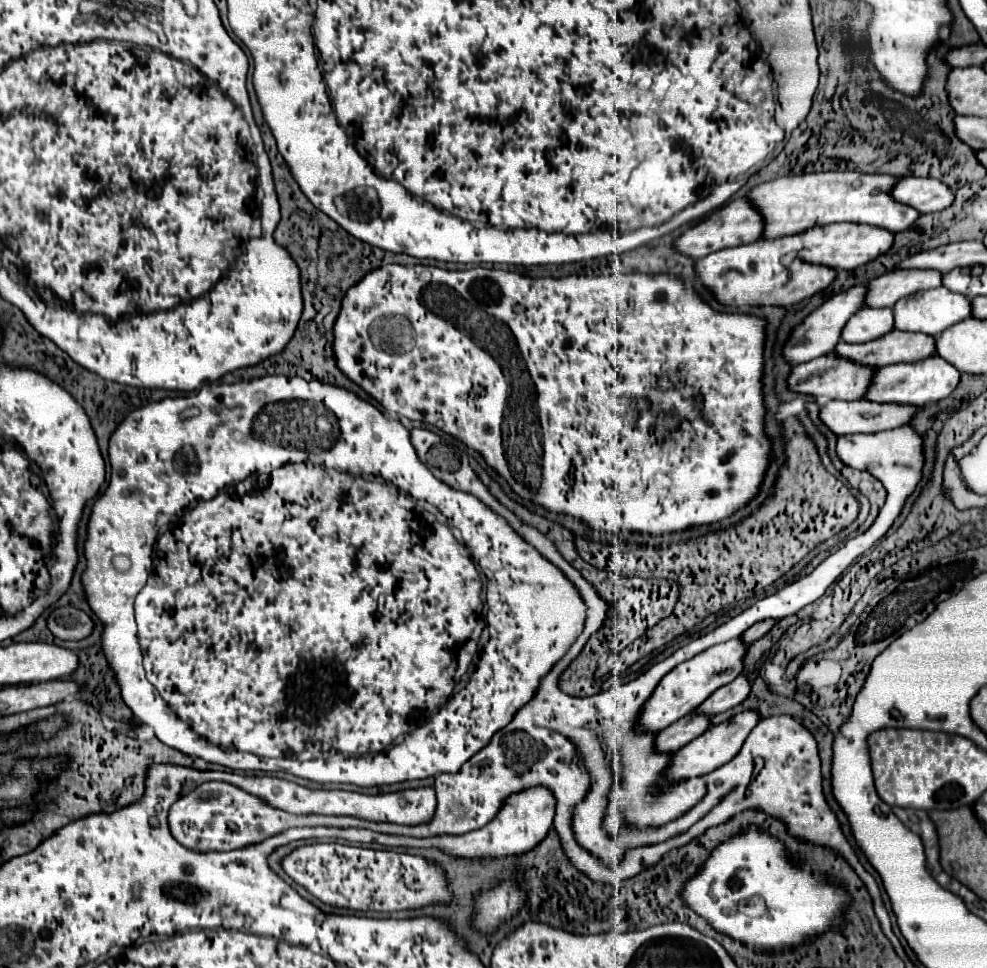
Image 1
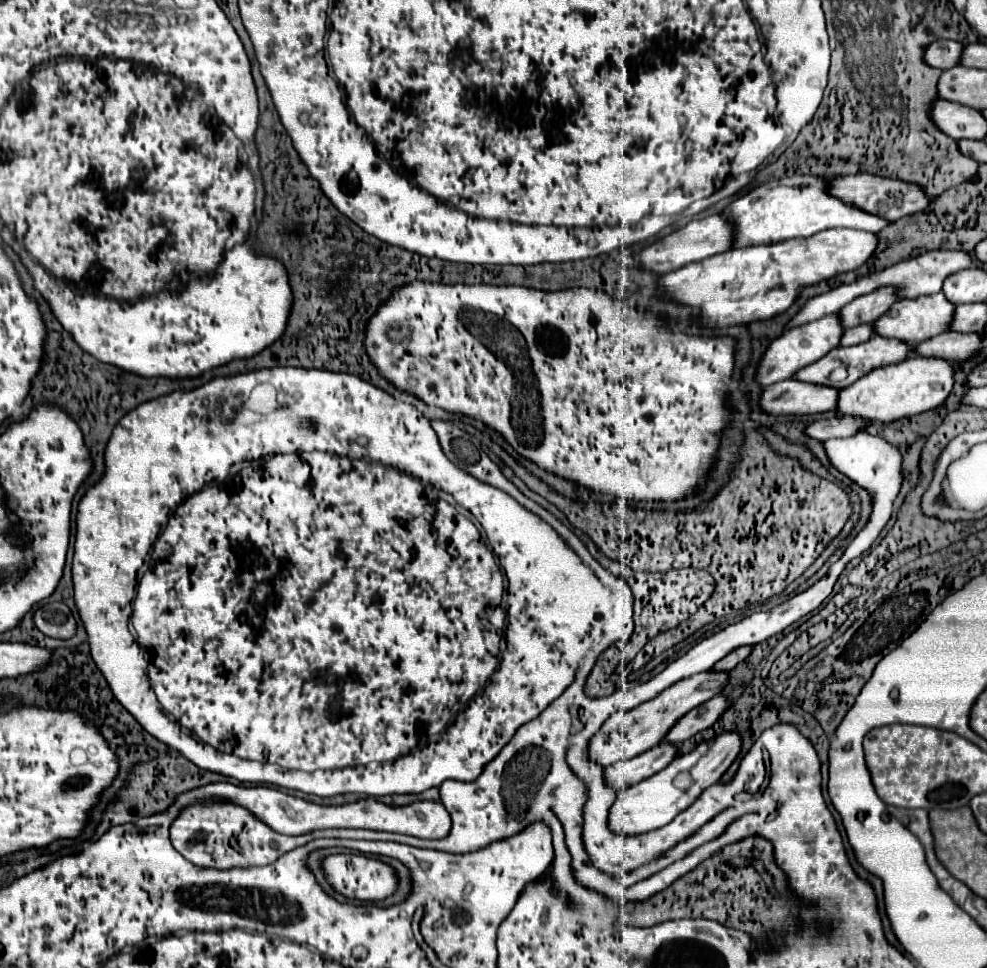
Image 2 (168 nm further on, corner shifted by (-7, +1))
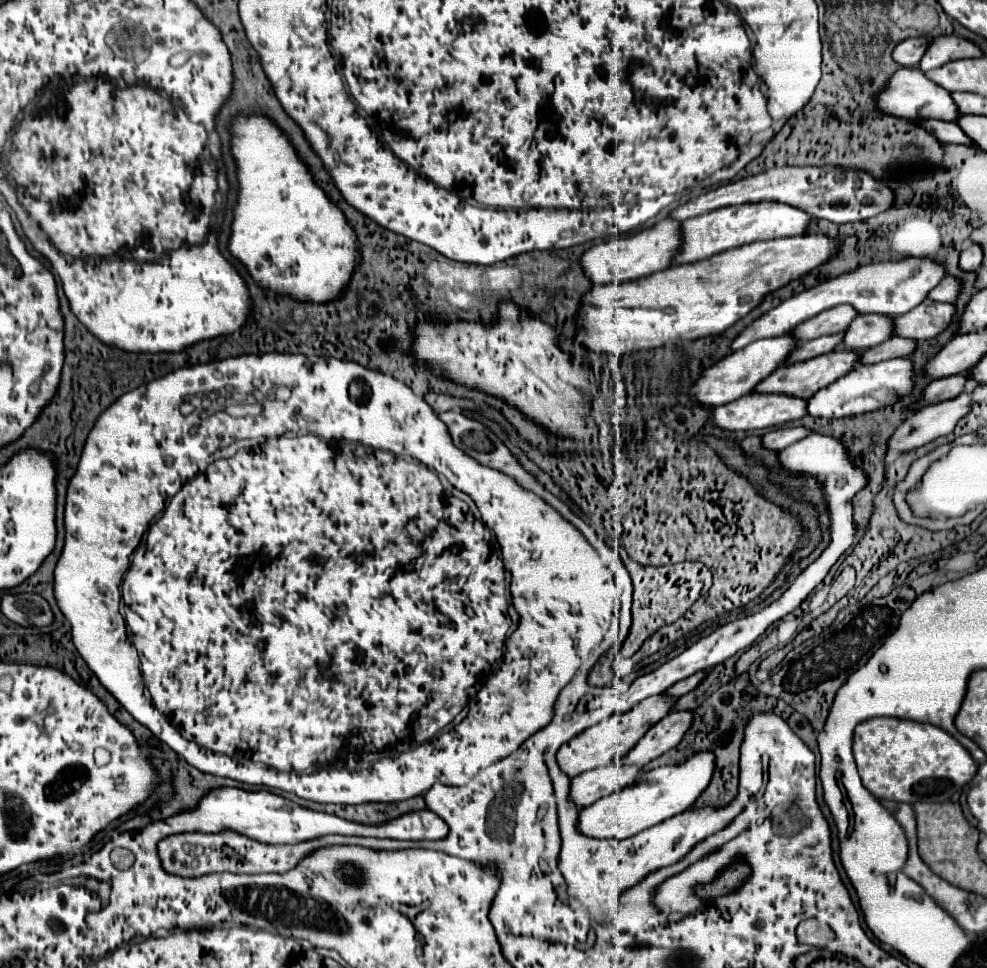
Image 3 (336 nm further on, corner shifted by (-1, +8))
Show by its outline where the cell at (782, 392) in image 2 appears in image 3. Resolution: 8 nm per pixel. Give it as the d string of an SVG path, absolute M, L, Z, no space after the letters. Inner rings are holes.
M749 392L725 406L717 406L713 410L713 422L719 428L727 428L733 432L739 430L763 430L763 428L771 428L771 426L781 426L785 422L791 420L799 420L803 418L805 412L805 404L807 400L801 400L797 396L779 396L779 394L765 394L765 392Z

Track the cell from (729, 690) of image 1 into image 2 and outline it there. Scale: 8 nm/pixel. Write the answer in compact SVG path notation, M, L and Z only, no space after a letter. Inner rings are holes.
M715 695L707 703L695 707L691 713L687 713L683 719L679 719L673 725L673 729L663 739L663 743L681 745L683 741L695 737L699 731L711 727L715 723L715 719L719 719L719 715L723 715L723 707L727 707L727 703L729 701L723 695Z

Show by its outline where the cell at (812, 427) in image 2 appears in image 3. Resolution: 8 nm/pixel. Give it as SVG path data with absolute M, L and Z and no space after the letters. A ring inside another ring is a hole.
M791 426L791 428L775 428L763 434L763 446L769 450L783 450L787 446L791 446L793 442L805 438L813 434L813 430L805 428L805 426Z

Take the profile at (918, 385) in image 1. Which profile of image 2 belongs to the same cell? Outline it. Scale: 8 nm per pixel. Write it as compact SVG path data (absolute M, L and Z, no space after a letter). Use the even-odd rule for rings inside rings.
M909 357L901 363L879 367L853 385L839 391L837 411L849 417L863 417L869 421L897 421L901 417L919 415L939 407L953 389L953 367L943 359Z

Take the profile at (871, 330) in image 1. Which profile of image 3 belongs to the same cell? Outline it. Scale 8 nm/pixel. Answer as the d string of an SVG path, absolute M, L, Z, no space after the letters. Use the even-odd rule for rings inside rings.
M845 332L841 334L835 334L835 336L821 336L817 340L809 340L805 344L801 344L797 348L797 352L793 352L789 356L787 362L801 362L801 360L809 360L809 358L815 358L815 356L821 356L821 354L827 354L827 352L833 352L841 346L841 336L845 336Z

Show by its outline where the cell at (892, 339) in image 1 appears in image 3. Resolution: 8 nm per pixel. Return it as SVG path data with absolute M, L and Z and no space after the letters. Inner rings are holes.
M833 350L829 354L817 356L813 360L807 362L793 362L793 364L785 364L781 368L777 368L771 376L767 376L765 380L761 380L761 384L757 384L757 392L779 392L779 394L789 394L789 396L799 396L799 398L811 398L817 390L829 386L831 382L839 380L841 376L845 376L847 372L851 372L857 366L859 360L859 352L845 352L843 350Z

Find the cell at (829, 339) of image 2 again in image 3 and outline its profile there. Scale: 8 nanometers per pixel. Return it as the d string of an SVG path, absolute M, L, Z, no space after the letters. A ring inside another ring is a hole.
M783 334L777 338L765 338L765 340L757 340L733 354L729 354L727 358L723 358L721 362L717 362L715 366L707 368L701 378L697 380L697 388L695 388L695 396L701 404L705 406L723 406L731 400L741 398L743 394L751 392L761 380L765 380L765 376L769 376L773 370L777 370L789 356L791 352L799 346L799 342L795 340L795 336Z

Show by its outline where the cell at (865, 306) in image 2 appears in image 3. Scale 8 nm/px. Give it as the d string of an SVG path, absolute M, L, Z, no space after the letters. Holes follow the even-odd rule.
M849 306L831 308L829 312L821 312L813 320L805 320L805 324L799 324L797 328L793 328L793 336L799 342L805 342L805 340L813 340L813 338L819 338L825 334L845 332L845 328L849 328L849 324L855 316L857 314Z

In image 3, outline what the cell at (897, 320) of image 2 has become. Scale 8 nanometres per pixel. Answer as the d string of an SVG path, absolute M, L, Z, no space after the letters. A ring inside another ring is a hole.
M857 316L845 332L843 348L849 350L867 350L883 340L893 336L893 320L885 320L885 316Z

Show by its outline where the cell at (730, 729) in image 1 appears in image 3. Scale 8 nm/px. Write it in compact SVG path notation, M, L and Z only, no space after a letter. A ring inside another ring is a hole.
M699 752L697 756L685 760L685 764L653 768L641 774L633 786L627 786L615 794L597 800L589 808L583 808L579 814L579 830L591 838L629 838L693 806L699 794L707 788L711 776L713 756L709 756L709 752Z

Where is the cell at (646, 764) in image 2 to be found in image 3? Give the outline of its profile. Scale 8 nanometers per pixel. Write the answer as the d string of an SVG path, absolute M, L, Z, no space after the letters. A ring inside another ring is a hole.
M607 764L605 768L583 772L581 776L575 776L571 780L571 800L577 806L587 808L595 800L633 784L637 774L639 774L637 766L619 766L619 764Z

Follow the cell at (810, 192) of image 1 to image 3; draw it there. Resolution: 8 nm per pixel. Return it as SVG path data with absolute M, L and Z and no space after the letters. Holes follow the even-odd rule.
M757 202L757 204L741 204L719 208L717 212L707 212L705 216L695 216L683 222L683 248L675 258L675 264L695 262L711 258L729 248L737 248L743 244L751 244L755 240L773 240L783 236L801 236L809 230L813 218L801 212L799 208L777 204L777 202Z

